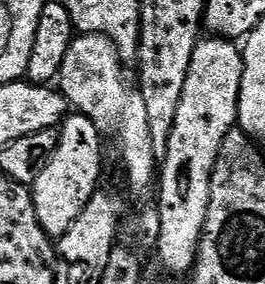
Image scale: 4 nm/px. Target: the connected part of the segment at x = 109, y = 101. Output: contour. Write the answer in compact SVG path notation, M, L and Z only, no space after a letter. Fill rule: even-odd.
M78 34L74 43L68 48L68 56L64 56L64 64L56 79L57 89L65 96L67 103L77 113L83 114L92 124L96 124L99 134L118 138L118 146L122 149L122 162L126 165L126 182L130 190L138 198L151 197L160 174L160 159L156 156L156 148L152 148L152 131L148 128L148 111L144 109L144 96L126 79L124 64L118 56L118 50L102 34Z

